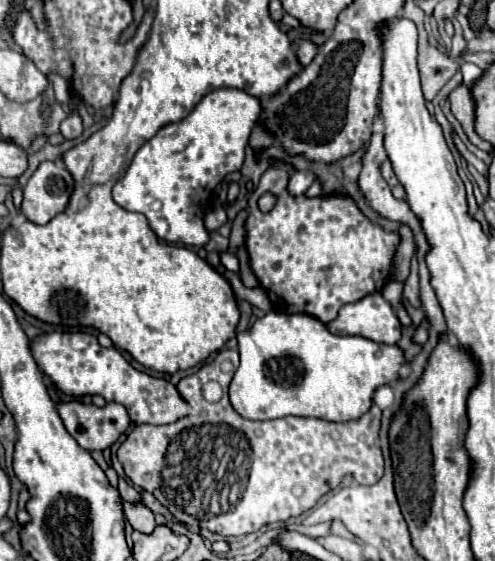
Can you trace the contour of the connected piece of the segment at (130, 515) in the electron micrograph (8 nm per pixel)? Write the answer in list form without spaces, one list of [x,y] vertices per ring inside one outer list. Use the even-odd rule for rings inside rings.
[[[123,501],[123,515],[125,515],[125,519],[131,523],[131,527],[135,529],[135,531],[139,531],[139,533],[153,533],[153,529],[155,529],[155,515],[151,513],[151,509],[147,507],[147,505],[143,505],[143,503],[127,503],[127,501]]]

